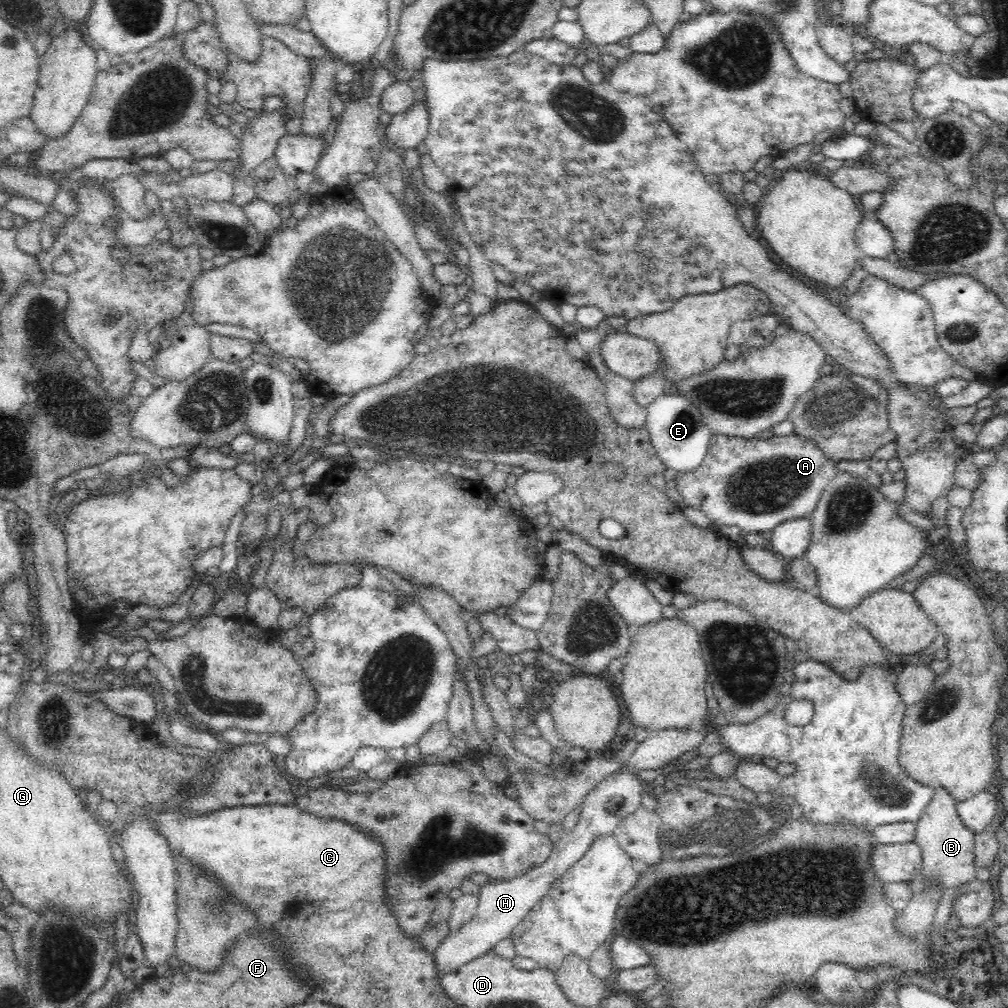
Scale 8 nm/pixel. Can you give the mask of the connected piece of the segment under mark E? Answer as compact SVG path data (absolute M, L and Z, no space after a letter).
M679 393L664 394L647 407L645 428L650 434L651 446L667 469L672 469L676 473L686 473L695 470L706 457L712 433L704 425L700 410L696 409L692 402Z

